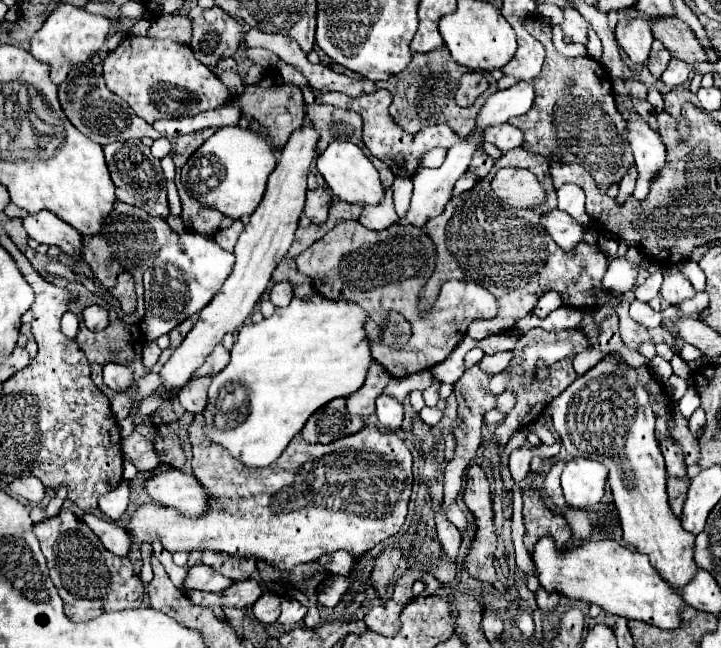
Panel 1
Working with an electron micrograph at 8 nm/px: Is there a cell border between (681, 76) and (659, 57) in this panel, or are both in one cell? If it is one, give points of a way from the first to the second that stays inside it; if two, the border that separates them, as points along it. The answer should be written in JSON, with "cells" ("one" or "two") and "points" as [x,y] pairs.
{"cells":"two","points":[[660,79],[660,76],[662,76],[664,70],[668,67],[668,64],[670,63],[670,60],[673,57]]}

